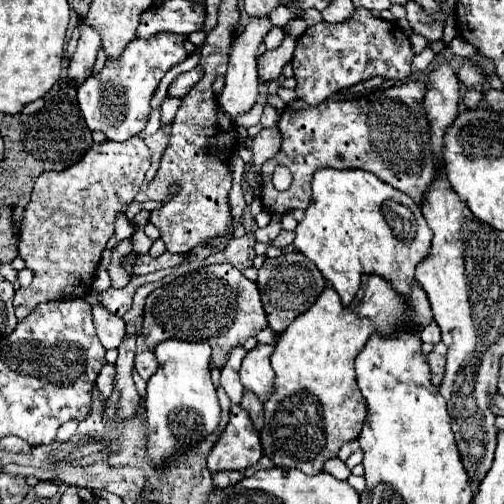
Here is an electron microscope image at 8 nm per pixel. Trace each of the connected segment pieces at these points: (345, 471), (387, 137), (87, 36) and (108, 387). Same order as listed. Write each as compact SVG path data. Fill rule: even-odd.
M329 458L329 460L323 464L323 470L331 472L335 478L341 478L341 480L347 480L349 474L351 474L351 470L349 470L339 458Z
M407 80L403 84L379 90L353 102L327 100L311 106L293 100L285 106L279 130L281 150L263 164L261 202L271 214L285 214L295 208L307 208L311 202L311 178L317 168L361 168L373 172L383 182L411 196L417 204L435 178L435 156L429 146L429 128L421 110L425 84ZM277 166L287 166L293 174L289 190L275 190L271 176Z
M81 18L77 28L81 36L77 42L77 52L73 54L69 64L69 78L75 84L83 84L91 76L91 68L101 50L101 34L95 28L91 28L87 18Z
M105 364L99 372L99 376L97 376L95 386L97 386L99 394L103 396L103 400L107 400L113 392L113 376L115 376L115 366L113 364Z

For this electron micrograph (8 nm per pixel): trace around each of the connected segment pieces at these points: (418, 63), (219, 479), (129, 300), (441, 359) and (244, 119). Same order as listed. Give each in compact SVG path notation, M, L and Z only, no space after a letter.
M427 46L421 54L415 56L415 60L413 60L413 64L411 64L411 70L413 70L413 72L423 72L423 70L433 62L433 58L435 58L435 52L431 50L431 46Z
M219 472L213 474L213 484L215 488L225 488L225 486L233 486L235 482L243 480L243 472Z
M139 278L137 280L131 280L125 288L121 290L115 290L115 288L109 288L107 292L103 294L97 294L95 290L89 292L85 296L87 302L95 304L95 302L101 302L103 306L107 306L109 312L113 312L115 316L123 316L125 312L131 310L131 304L133 304L133 294L135 294L135 288L139 286Z
M439 342L439 346L435 346L433 352L427 356L427 362L431 366L431 382L435 386L441 386L441 380L445 374L445 354L447 354L447 346Z
M251 108L247 114L241 114L241 120L235 120L239 126L243 128L249 128L249 126L255 126L259 124L259 118L263 114L263 108Z

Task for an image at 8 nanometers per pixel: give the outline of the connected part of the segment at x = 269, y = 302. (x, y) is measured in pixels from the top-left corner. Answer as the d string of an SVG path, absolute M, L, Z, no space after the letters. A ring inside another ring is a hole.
M289 252L279 258L265 260L265 264L259 268L257 286L261 290L261 302L267 312L269 326L277 334L281 334L299 314L303 314L305 310L311 308L311 304L317 300L317 296L325 288L325 280L309 258L305 258L299 252Z

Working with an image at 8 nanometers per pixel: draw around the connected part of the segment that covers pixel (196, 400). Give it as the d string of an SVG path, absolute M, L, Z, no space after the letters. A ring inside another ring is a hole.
M165 340L155 348L159 360L157 372L147 382L145 416L147 416L147 458L157 474L167 464L185 454L191 446L197 446L203 438L213 434L221 420L221 408L217 392L211 384L209 356L211 346L207 342L181 342Z

